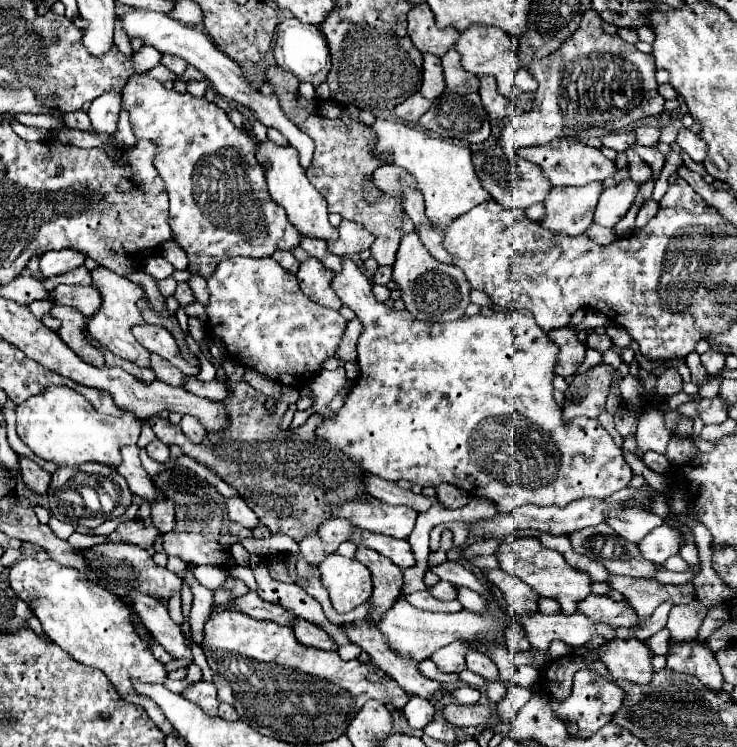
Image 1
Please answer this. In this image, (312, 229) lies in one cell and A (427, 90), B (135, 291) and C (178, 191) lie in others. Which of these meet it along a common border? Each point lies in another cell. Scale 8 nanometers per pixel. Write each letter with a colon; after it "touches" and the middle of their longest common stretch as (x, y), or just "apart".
A: apart
B: apart
C: touches (269, 192)

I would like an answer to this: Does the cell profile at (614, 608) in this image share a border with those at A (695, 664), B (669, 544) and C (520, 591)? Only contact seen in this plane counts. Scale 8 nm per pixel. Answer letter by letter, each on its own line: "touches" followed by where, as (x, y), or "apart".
A: apart
B: apart
C: apart

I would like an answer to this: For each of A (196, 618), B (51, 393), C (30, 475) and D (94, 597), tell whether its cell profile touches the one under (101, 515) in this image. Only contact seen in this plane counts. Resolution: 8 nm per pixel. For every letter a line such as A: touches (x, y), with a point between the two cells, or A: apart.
A: apart
B: touches (85, 462)
C: touches (48, 485)
D: apart

